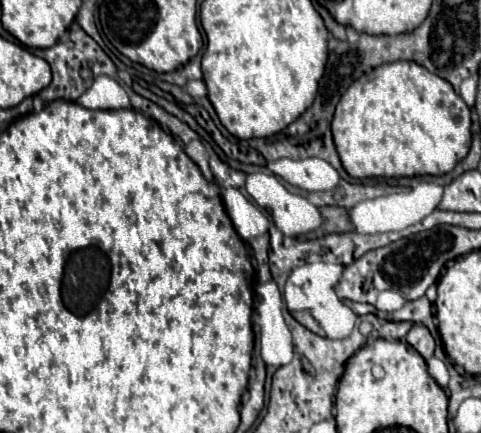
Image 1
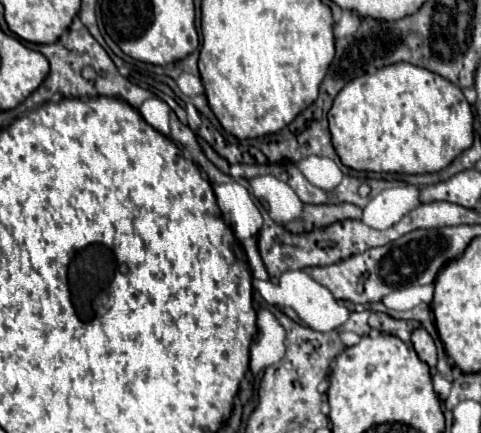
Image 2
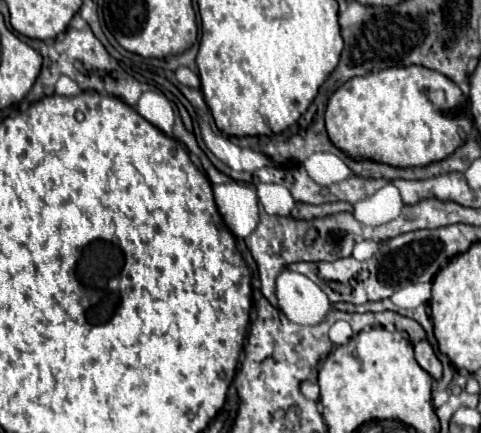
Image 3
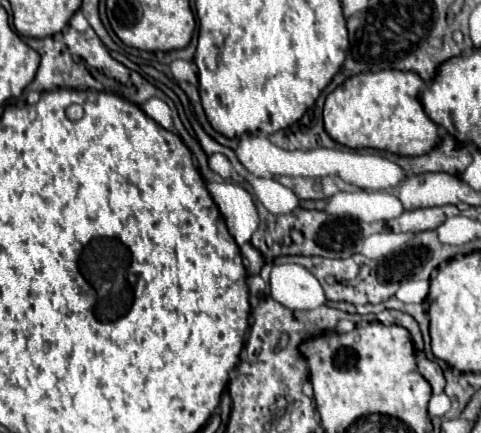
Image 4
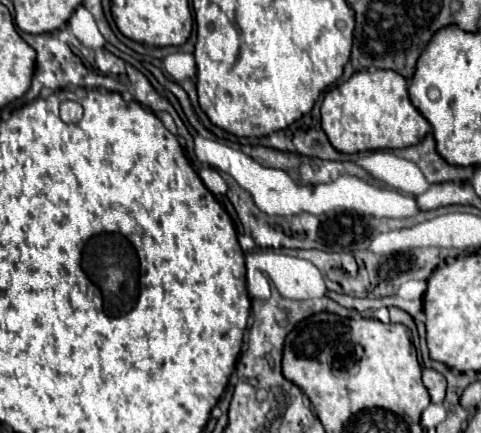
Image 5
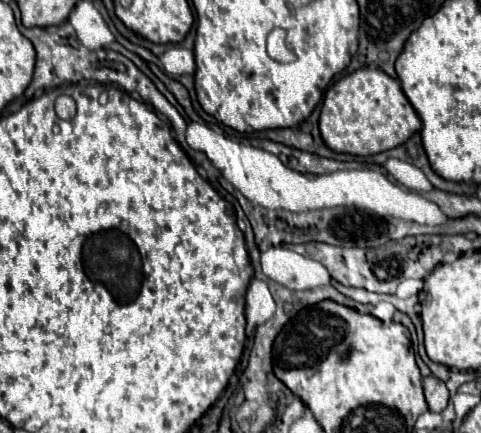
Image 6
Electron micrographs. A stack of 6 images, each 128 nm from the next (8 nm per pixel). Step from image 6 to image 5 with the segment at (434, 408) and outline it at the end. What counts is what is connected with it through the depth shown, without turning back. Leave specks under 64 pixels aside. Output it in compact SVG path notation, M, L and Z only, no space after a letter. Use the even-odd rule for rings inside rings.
M424 368L422 370L422 382L428 388L430 400L434 404L440 404L444 400L444 396L446 396L446 378L440 372L436 372L436 370Z

